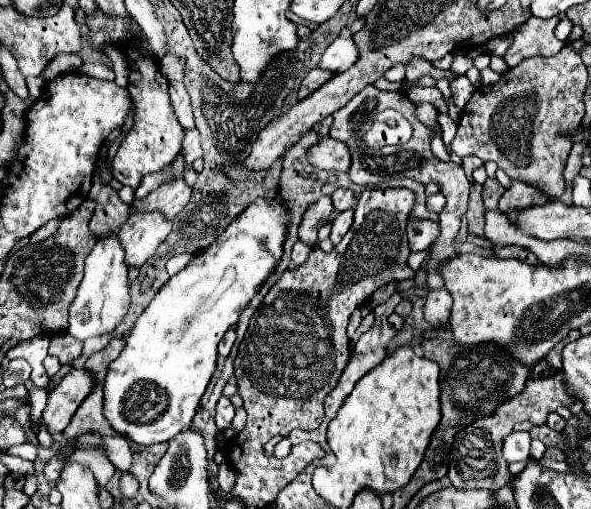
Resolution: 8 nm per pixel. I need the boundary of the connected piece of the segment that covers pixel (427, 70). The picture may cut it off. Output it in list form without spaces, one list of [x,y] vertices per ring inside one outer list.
[[[419,56],[413,58],[409,64],[407,64],[407,80],[415,80],[415,78],[421,78],[421,76],[431,76],[435,80],[441,80],[441,78],[447,78],[449,82],[453,82],[453,76],[457,76],[455,72],[451,70],[439,70],[433,66],[433,62],[429,60],[421,60]]]

